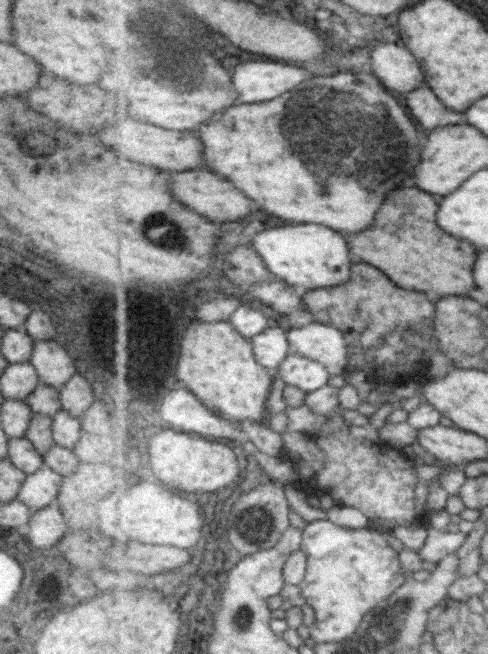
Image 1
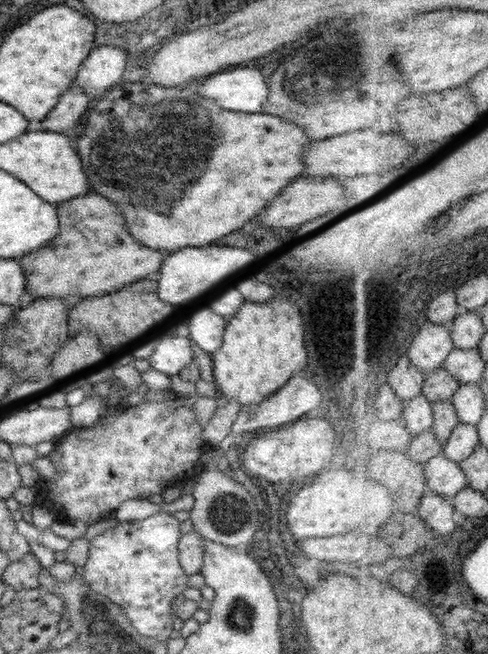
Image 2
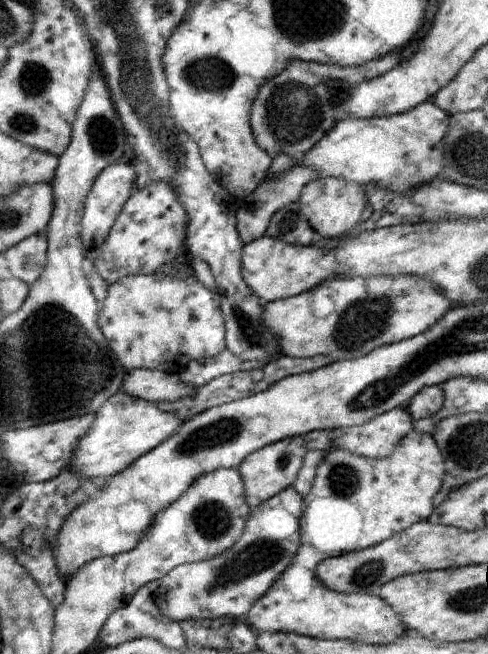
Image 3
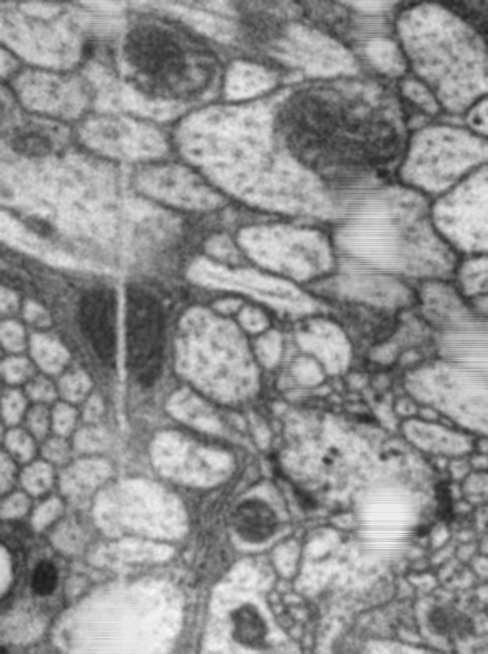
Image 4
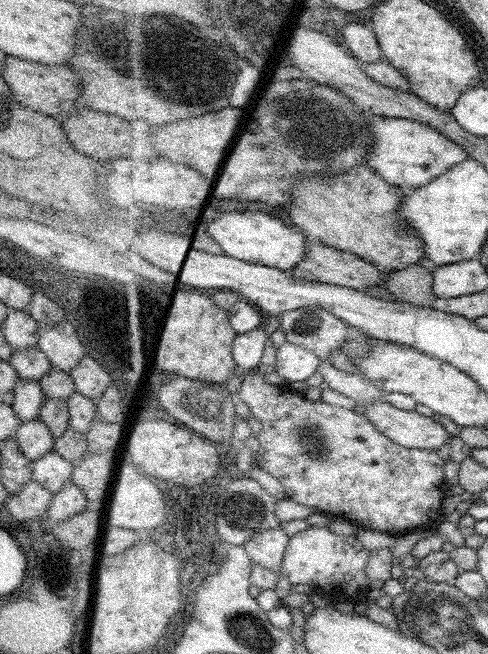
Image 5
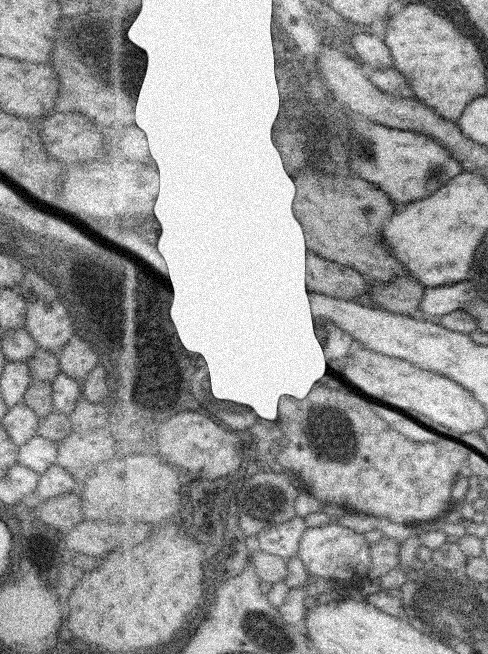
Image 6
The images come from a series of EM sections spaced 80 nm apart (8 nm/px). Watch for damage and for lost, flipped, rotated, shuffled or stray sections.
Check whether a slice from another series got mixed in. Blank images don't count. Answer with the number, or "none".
3

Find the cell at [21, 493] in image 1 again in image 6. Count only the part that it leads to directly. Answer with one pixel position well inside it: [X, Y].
[37, 455]

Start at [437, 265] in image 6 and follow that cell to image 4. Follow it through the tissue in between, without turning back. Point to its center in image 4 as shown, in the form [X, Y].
[479, 217]

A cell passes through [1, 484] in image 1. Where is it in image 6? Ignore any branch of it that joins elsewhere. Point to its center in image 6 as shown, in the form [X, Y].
[1, 455]

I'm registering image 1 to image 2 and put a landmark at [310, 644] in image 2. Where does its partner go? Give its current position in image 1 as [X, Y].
[174, 649]

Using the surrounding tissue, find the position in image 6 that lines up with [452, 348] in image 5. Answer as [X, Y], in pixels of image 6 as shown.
[450, 361]

